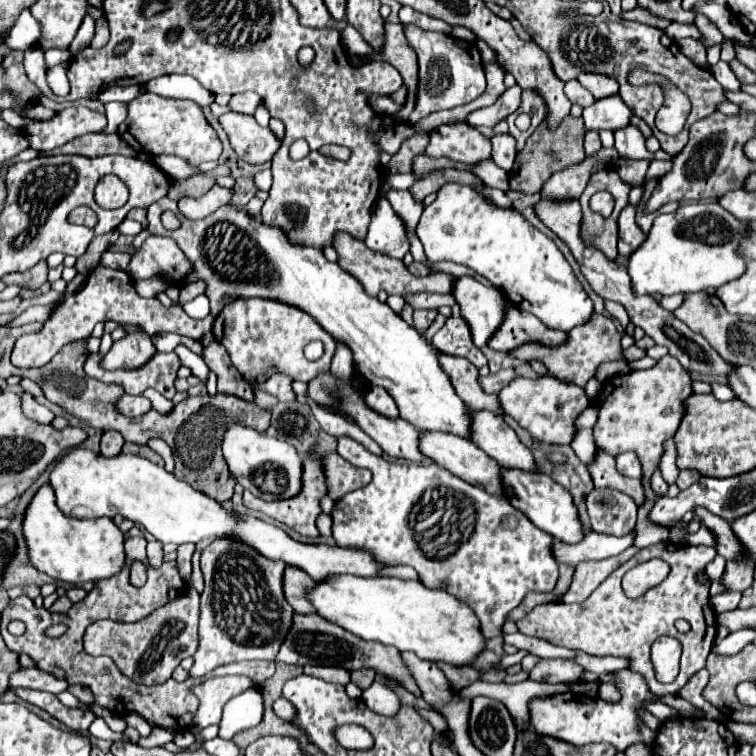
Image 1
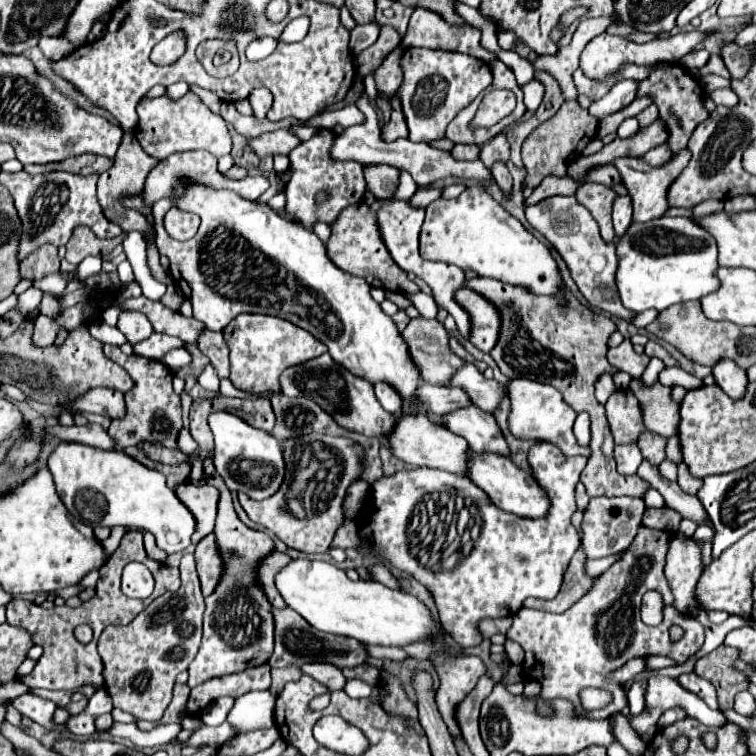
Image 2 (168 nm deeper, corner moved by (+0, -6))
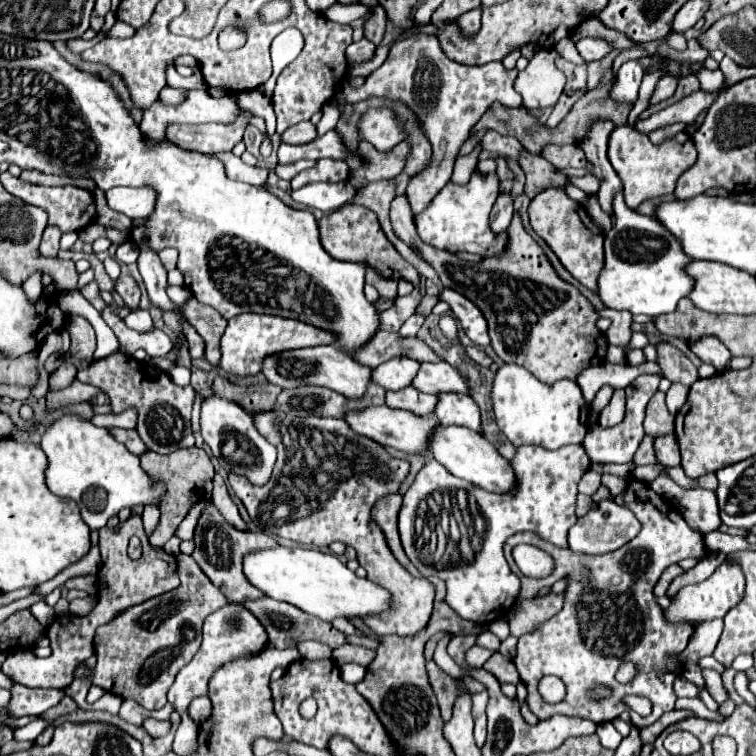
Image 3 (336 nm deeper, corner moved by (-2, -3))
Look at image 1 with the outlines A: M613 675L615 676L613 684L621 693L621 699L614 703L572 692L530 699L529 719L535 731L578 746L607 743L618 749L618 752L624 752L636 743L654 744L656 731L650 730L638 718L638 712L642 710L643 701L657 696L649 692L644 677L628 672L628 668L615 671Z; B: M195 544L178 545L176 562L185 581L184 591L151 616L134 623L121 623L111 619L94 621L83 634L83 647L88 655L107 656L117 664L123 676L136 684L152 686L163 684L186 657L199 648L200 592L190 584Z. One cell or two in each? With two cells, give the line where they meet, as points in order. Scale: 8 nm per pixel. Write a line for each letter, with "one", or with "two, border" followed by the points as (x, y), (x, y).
A: one
B: one

